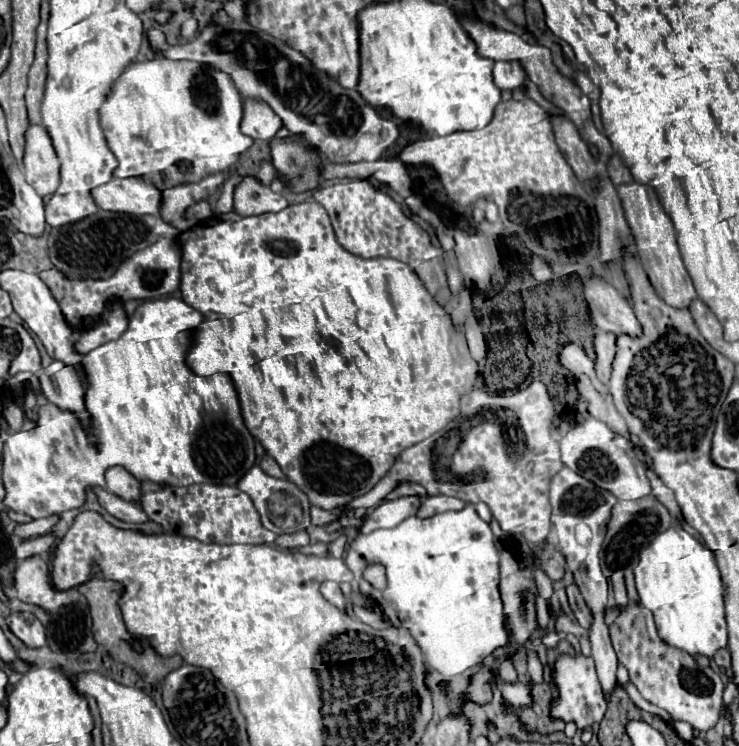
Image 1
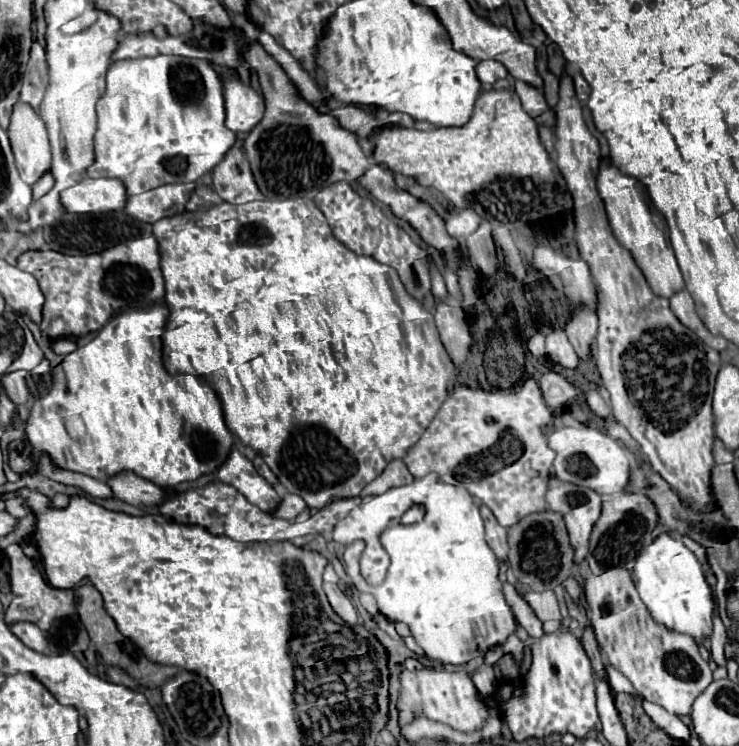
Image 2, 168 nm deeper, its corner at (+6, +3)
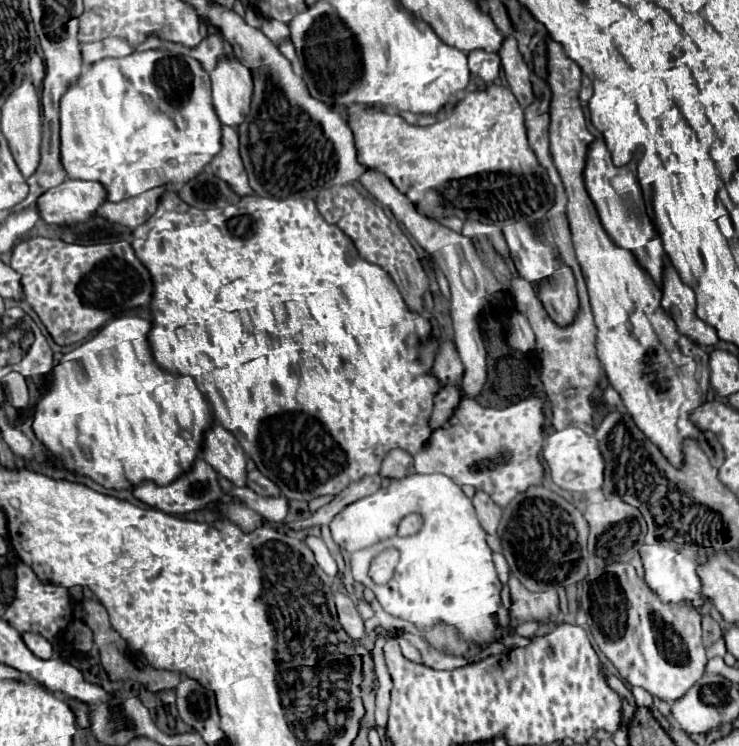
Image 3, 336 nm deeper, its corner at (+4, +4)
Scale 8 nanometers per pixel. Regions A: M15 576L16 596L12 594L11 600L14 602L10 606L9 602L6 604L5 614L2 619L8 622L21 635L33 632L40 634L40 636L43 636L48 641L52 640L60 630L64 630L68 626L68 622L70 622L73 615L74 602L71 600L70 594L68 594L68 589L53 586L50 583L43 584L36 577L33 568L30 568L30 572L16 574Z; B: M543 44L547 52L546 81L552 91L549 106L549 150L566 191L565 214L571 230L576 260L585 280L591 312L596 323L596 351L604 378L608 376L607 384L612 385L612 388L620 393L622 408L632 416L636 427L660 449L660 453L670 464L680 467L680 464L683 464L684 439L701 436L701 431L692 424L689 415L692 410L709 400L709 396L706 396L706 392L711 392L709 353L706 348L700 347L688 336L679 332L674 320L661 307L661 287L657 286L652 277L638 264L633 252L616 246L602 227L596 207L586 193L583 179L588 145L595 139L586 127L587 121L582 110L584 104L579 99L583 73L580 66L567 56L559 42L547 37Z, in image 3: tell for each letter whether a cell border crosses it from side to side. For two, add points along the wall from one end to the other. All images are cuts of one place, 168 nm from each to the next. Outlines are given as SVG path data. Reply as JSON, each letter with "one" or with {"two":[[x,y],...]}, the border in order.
{"A":"one","B":"one"}

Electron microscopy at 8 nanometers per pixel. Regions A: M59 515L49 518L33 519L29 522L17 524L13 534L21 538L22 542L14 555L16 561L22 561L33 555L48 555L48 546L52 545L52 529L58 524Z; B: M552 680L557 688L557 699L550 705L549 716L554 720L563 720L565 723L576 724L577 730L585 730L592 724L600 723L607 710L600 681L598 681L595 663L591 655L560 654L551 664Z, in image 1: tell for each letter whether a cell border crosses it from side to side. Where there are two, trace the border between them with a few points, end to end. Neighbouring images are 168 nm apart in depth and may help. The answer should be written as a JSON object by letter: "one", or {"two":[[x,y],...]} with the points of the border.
{"A":{"two":[[51,532],[36,537],[22,541]]},"B":"one"}

